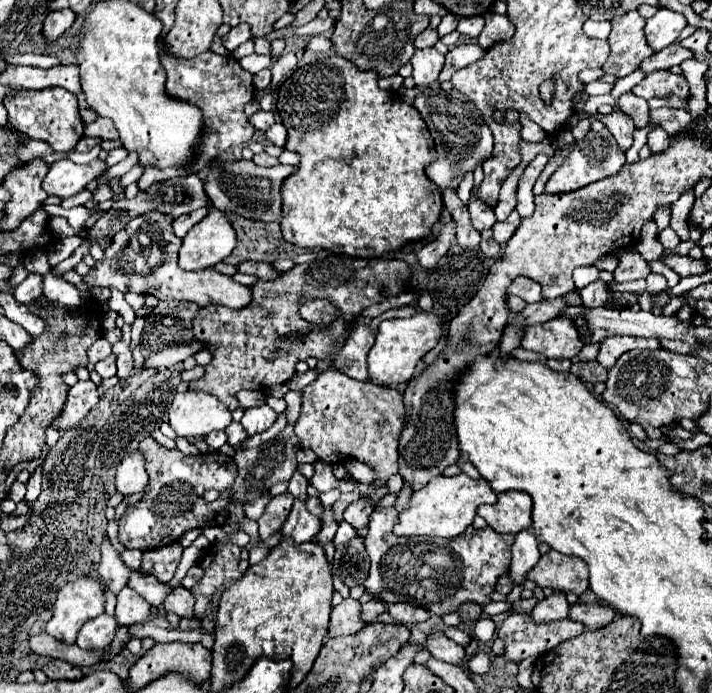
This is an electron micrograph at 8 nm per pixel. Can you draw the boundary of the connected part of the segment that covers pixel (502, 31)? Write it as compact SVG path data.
M486 13L484 19L486 19L486 27L478 37L480 47L490 49L490 45L496 45L498 41L506 41L506 37L514 35L514 23L510 23L506 15Z

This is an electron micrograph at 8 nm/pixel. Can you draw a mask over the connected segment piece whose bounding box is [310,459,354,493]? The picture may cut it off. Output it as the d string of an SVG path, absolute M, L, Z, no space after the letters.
M314 461L314 477L310 479L310 483L320 491L330 491L330 489L340 489L340 491L352 491L354 489L354 483L346 483L346 481L338 481L332 473L332 465L326 463L326 461Z

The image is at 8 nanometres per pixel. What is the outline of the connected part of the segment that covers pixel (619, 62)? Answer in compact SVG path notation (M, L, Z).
M630 11L612 19L610 55L602 65L602 71L614 77L630 75L638 69L640 61L652 53L654 51L644 37L644 19L638 15L638 11Z

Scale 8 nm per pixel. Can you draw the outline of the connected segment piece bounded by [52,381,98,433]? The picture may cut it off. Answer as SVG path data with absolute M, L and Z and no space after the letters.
M78 381L74 387L68 391L68 401L60 415L52 421L52 427L58 433L64 433L68 429L78 427L88 411L98 403L98 391L92 381Z

